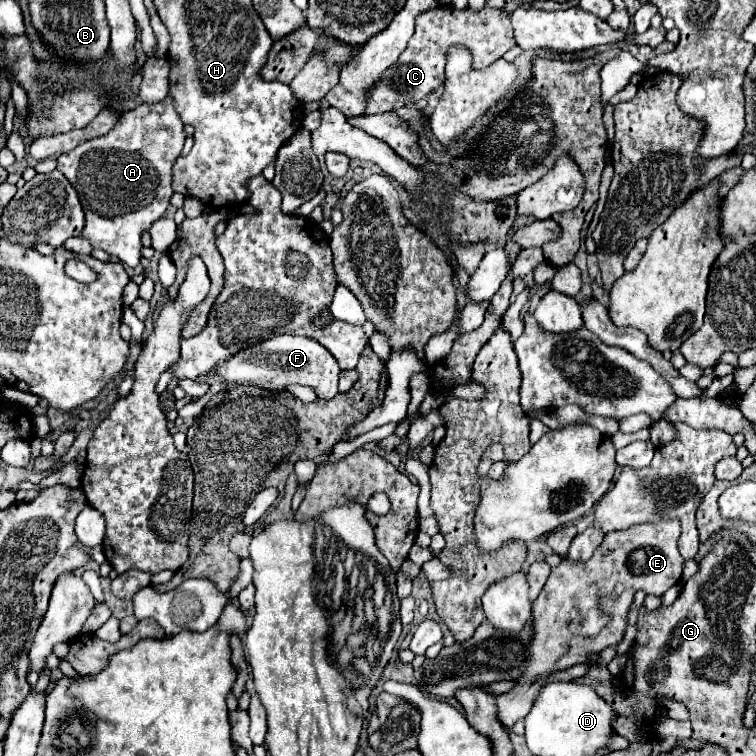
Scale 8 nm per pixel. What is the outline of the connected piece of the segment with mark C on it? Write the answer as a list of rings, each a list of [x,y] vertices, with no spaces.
[[[450,4],[432,8],[430,12],[422,12],[422,16],[416,16],[416,28],[412,34],[412,42],[408,42],[406,50],[400,54],[398,62],[394,62],[382,76],[382,80],[372,90],[370,102],[366,112],[368,114],[382,114],[398,110],[400,106],[406,106],[410,102],[420,102],[430,92],[434,92],[438,86],[444,84],[446,74],[446,50],[452,44],[464,44],[472,50],[474,56],[474,70],[484,70],[506,50],[516,46],[512,36],[512,26],[508,20],[508,14],[494,8],[482,8],[480,12],[474,12],[472,8],[458,10]]]

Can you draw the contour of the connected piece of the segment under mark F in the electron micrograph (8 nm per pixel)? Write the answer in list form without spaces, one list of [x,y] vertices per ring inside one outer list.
[[[276,336],[266,342],[260,342],[252,348],[238,352],[238,356],[226,360],[218,366],[218,374],[228,384],[238,382],[256,382],[268,388],[282,390],[288,384],[300,384],[314,388],[318,398],[332,400],[338,394],[338,374],[340,366],[336,364],[334,356],[316,340],[306,336]]]

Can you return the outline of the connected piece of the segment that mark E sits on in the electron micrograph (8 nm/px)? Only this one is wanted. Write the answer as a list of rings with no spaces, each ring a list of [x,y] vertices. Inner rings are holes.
[[[660,520],[656,524],[638,524],[624,532],[610,532],[604,536],[602,544],[596,548],[594,556],[588,562],[568,562],[562,560],[556,568],[552,568],[546,586],[542,588],[540,596],[532,604],[534,616],[534,640],[530,644],[530,662],[526,666],[524,676],[512,692],[496,696],[498,720],[502,726],[512,728],[518,720],[522,720],[540,692],[544,680],[532,678],[546,678],[552,672],[570,668],[574,664],[584,662],[584,656],[594,652],[602,652],[606,646],[620,644],[624,626],[626,626],[626,612],[634,600],[636,590],[644,590],[646,594],[664,594],[670,586],[674,586],[682,576],[684,558],[678,552],[678,536],[680,536],[680,522],[678,520]],[[586,586],[598,588],[600,610],[608,612],[608,624],[596,636],[580,636],[580,612],[574,606],[574,594]]]

